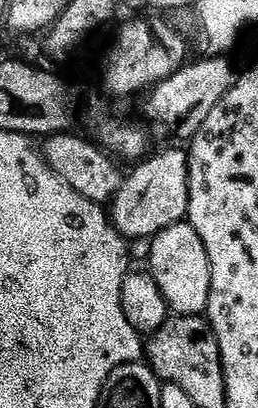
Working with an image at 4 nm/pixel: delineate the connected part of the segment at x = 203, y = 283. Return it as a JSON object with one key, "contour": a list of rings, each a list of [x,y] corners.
{"contour":[[[189,222],[174,224],[157,233],[150,241],[149,271],[165,298],[168,309],[176,316],[203,316],[209,302],[211,267],[205,242]]]}

